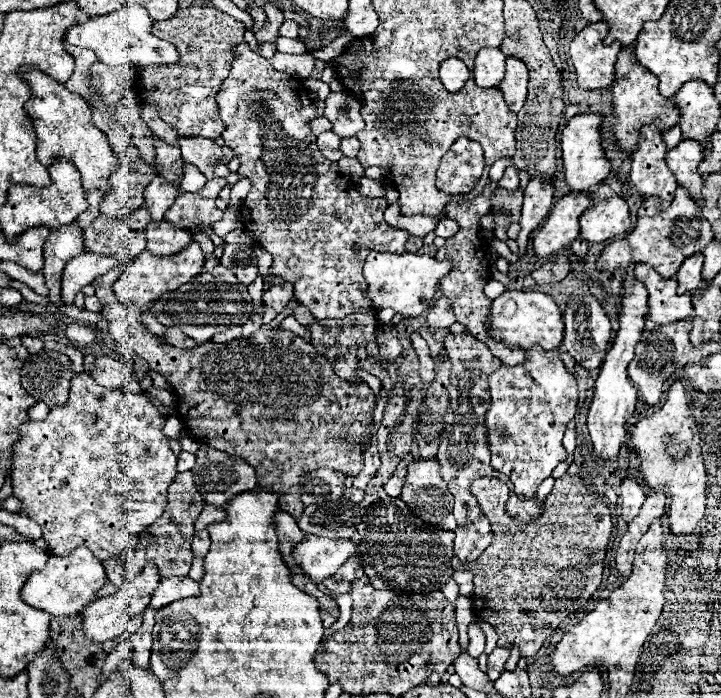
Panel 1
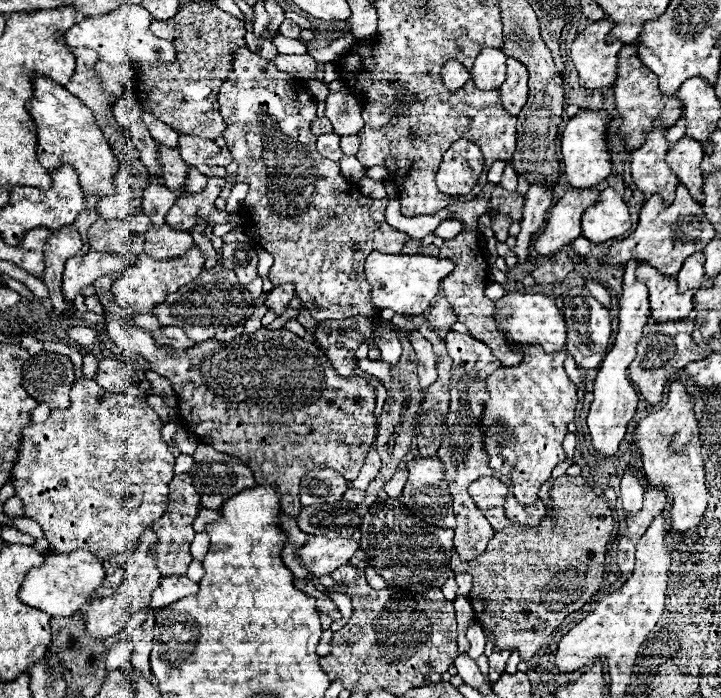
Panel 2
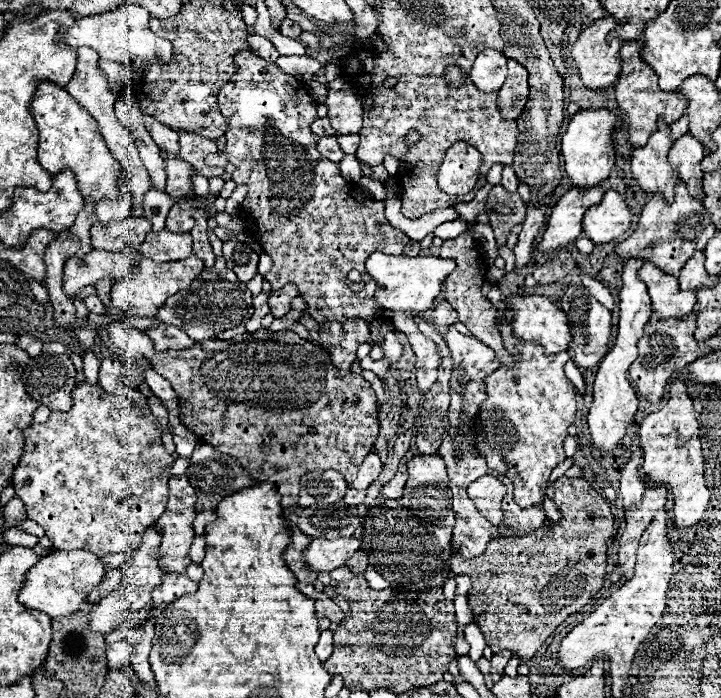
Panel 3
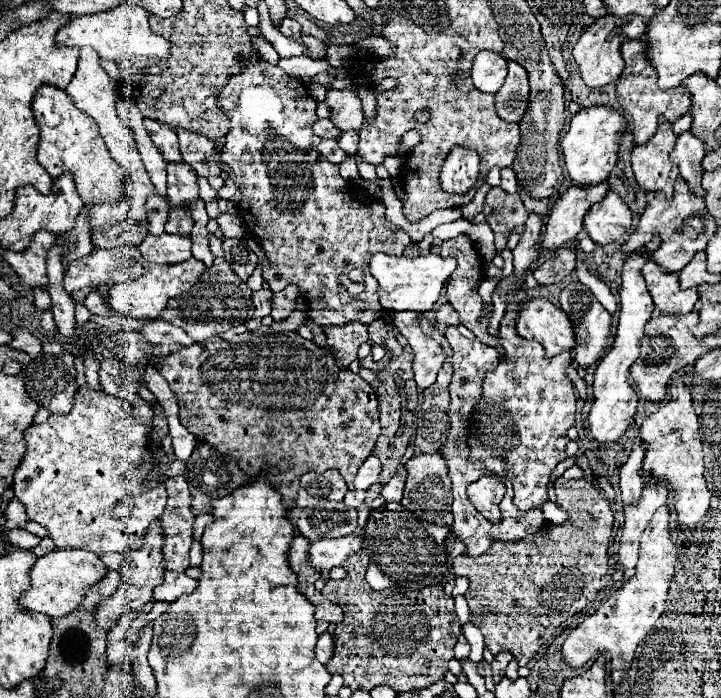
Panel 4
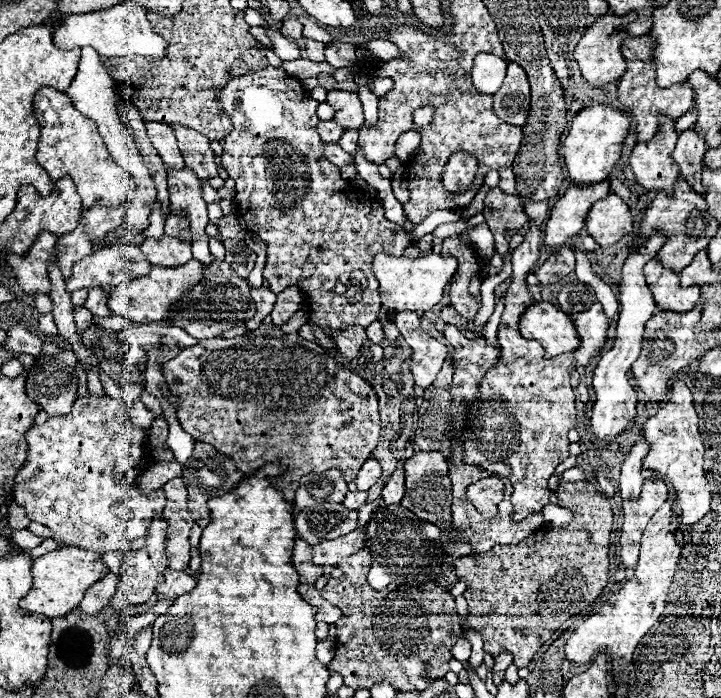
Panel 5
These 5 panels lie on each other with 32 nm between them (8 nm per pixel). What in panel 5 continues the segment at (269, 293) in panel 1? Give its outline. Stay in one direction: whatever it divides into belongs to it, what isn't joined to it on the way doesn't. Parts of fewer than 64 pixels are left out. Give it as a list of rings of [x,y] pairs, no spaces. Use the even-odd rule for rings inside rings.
[[[290,286],[284,292],[280,292],[278,300],[274,304],[274,310],[270,314],[274,326],[286,324],[300,310],[300,302],[302,302],[302,294],[300,294],[300,290],[296,286]]]

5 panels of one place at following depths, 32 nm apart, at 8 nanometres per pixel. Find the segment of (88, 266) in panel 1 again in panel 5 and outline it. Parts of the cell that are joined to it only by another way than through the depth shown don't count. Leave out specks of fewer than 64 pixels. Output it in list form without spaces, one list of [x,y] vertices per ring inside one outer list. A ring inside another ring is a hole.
[[[124,242],[124,244],[112,246],[112,248],[103,248],[98,252],[94,252],[94,254],[90,254],[90,256],[86,256],[84,260],[76,262],[76,266],[72,268],[72,276],[66,280],[66,290],[68,292],[82,290],[82,288],[90,290],[90,288],[96,288],[96,286],[112,288],[116,284],[136,280],[140,276],[148,276],[148,272],[150,272],[150,262],[140,252],[140,246]]]

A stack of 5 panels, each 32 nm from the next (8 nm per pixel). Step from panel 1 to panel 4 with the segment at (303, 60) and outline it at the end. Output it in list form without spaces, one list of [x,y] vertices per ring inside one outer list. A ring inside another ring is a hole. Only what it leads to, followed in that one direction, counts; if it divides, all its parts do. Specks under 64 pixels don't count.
[[[296,56],[296,58],[282,58],[278,62],[278,66],[288,74],[288,76],[294,76],[298,80],[308,80],[316,74],[320,74],[326,70],[330,70],[330,64],[326,60],[312,60],[312,58],[306,58],[306,56]]]

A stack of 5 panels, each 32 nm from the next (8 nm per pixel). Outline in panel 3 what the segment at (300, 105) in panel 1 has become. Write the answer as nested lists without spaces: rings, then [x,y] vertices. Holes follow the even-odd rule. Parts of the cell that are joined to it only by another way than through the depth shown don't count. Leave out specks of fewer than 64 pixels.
[[[238,52],[234,62],[238,66],[238,72],[230,76],[228,84],[222,86],[218,94],[220,112],[228,120],[228,130],[224,134],[224,154],[230,164],[236,166],[236,170],[232,172],[232,180],[236,184],[248,186],[246,198],[238,208],[240,216],[244,216],[244,226],[258,238],[264,252],[272,258],[272,268],[264,278],[270,282],[272,290],[280,290],[284,288],[284,284],[290,282],[296,284],[300,296],[306,300],[308,314],[318,324],[344,322],[354,318],[372,322],[376,316],[382,314],[382,310],[374,300],[376,282],[368,280],[366,276],[366,260],[372,252],[402,254],[410,238],[402,230],[396,230],[388,224],[388,220],[384,218],[382,200],[366,198],[359,186],[340,176],[336,162],[326,160],[316,150],[320,136],[312,134],[310,130],[312,122],[318,118],[316,102],[308,94],[306,84],[290,74],[284,74],[276,64],[270,64],[250,52]],[[354,268],[360,270],[364,276],[362,298],[350,292],[348,284],[344,284],[346,274]]]

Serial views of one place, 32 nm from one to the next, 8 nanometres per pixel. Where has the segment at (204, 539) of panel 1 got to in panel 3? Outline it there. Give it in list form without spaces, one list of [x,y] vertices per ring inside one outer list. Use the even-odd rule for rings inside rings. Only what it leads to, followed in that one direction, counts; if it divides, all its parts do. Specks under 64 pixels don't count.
[[[196,536],[190,548],[190,558],[194,564],[201,564],[204,558],[204,536]]]

